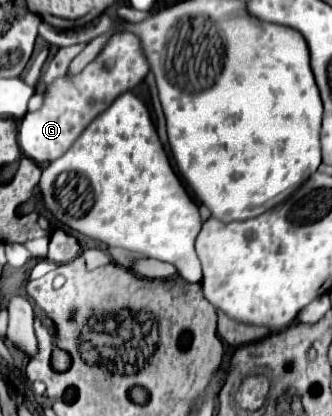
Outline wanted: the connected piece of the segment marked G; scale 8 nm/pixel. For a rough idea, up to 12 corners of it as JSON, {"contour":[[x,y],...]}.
{"contour":[[119,33],[77,75],[45,89],[19,125],[35,163],[61,157],[149,61]]}

